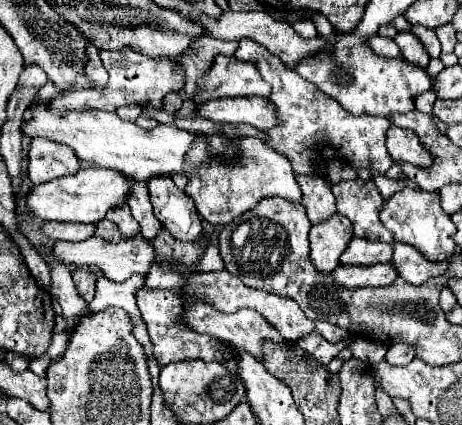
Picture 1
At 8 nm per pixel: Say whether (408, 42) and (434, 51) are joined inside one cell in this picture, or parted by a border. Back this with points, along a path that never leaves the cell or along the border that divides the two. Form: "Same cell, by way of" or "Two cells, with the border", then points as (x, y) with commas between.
Two cells, with the border (411, 32), (414, 33), (414, 35), (416, 35), (418, 39), (420, 39), (421, 44), (425, 45), (428, 55), (431, 58)

